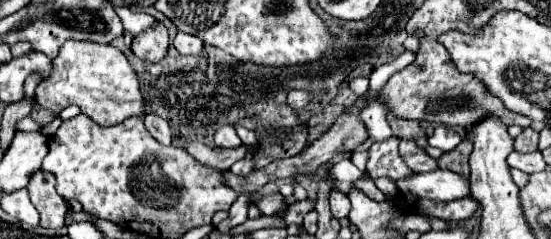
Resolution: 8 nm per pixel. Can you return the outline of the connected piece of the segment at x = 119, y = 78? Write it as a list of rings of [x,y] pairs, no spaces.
[[[66,41],[62,45],[58,57],[54,59],[52,77],[48,81],[42,81],[36,87],[36,103],[50,109],[54,115],[58,115],[68,105],[78,105],[80,113],[90,117],[100,127],[118,125],[118,123],[126,121],[128,117],[144,115],[144,97],[140,93],[140,81],[138,81],[136,71],[128,63],[126,55],[112,45],[96,45],[90,41]]]

